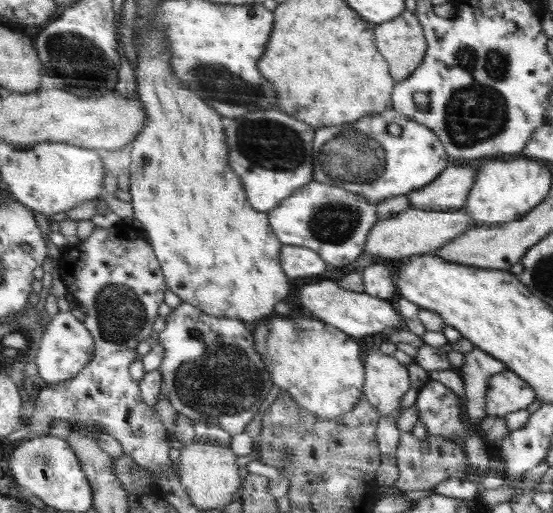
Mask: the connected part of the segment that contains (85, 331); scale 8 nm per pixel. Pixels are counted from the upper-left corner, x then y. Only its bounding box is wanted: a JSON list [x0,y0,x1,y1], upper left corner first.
[36,310,97,384]

